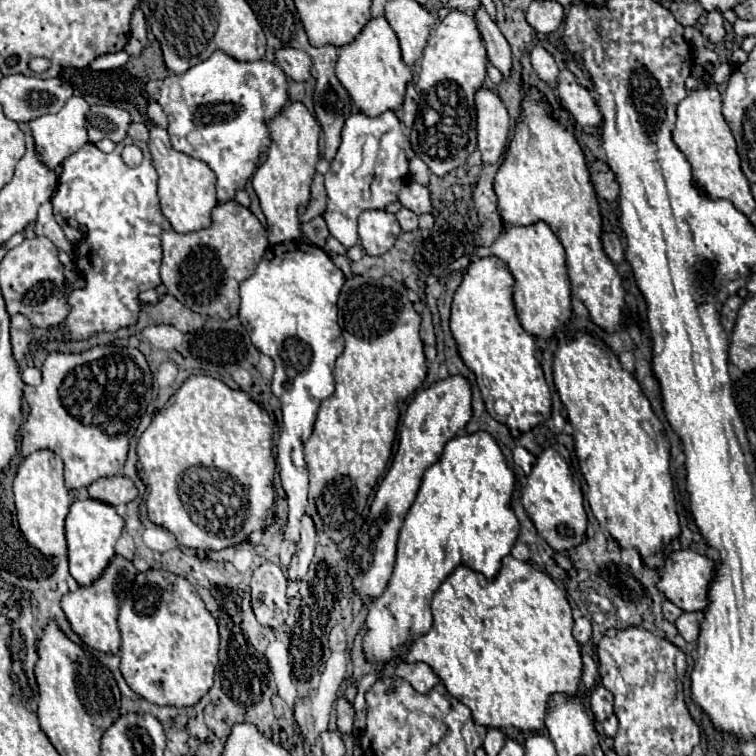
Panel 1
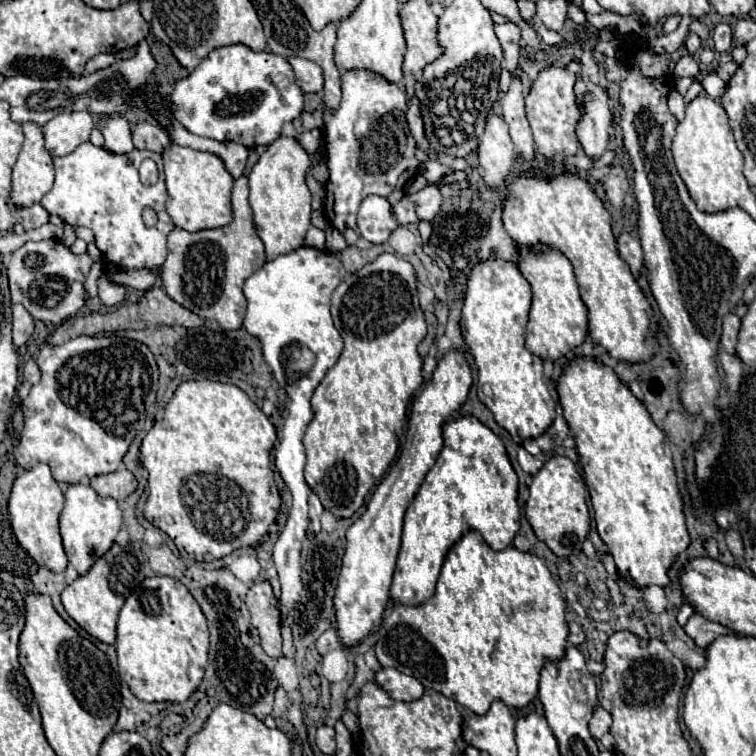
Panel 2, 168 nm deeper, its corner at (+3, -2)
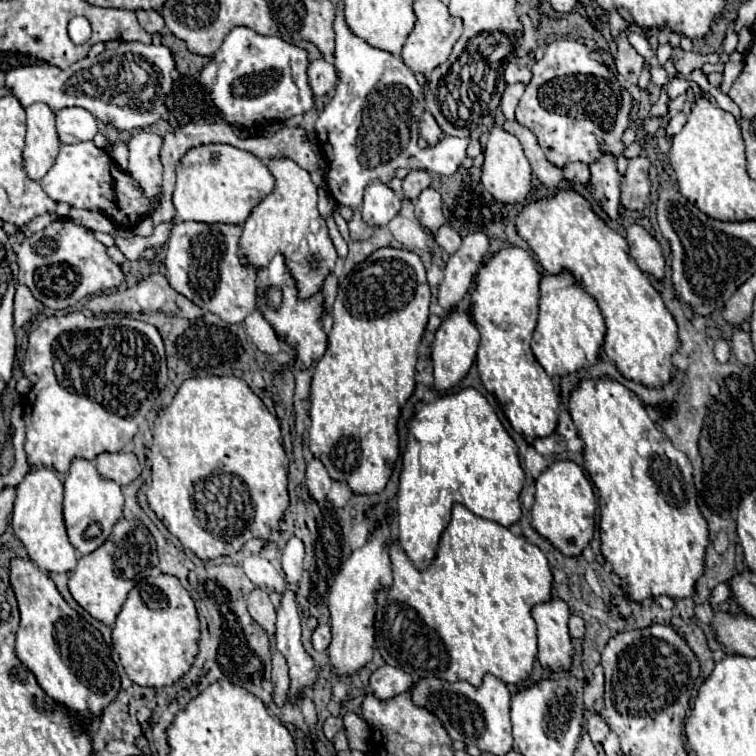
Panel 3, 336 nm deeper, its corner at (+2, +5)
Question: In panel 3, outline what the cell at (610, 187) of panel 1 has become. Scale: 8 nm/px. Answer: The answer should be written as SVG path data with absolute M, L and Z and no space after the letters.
M645 157L629 159L625 175L621 177L621 205L625 209L643 209L649 197L649 179L647 179L649 161Z

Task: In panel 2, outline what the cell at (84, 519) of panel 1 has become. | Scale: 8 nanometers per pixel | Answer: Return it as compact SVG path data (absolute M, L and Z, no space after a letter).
M82 482L70 484L64 496L66 502L60 514L60 534L64 540L64 550L78 574L84 574L88 572L88 568L92 568L96 556L104 556L114 544L114 538L122 526L122 510L118 508L114 498L102 498L90 484Z

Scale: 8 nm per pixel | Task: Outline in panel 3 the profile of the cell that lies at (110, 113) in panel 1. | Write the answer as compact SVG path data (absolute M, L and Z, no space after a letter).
M115 141L111 145L111 159L125 171L127 169L127 159L129 159L129 147L125 141Z

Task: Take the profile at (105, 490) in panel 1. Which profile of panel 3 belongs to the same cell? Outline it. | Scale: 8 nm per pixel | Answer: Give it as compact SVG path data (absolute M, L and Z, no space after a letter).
M101 453L95 461L95 469L101 477L115 481L119 485L129 485L141 473L141 465L133 453Z

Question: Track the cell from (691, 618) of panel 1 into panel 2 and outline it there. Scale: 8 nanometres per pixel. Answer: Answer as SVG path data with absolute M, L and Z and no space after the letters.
M694 614L688 624L684 626L686 634L700 646L700 648L708 648L718 636L724 636L724 634L736 634L732 632L730 628L718 624L718 622L712 622L700 614Z

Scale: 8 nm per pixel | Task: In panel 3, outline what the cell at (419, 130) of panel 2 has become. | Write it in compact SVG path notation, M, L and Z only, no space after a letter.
M425 109L423 115L421 115L419 135L421 135L429 145L435 145L437 141L441 141L441 139L445 137L445 133L439 129L439 125L437 125L437 121L433 119L433 115L429 113L429 109Z

